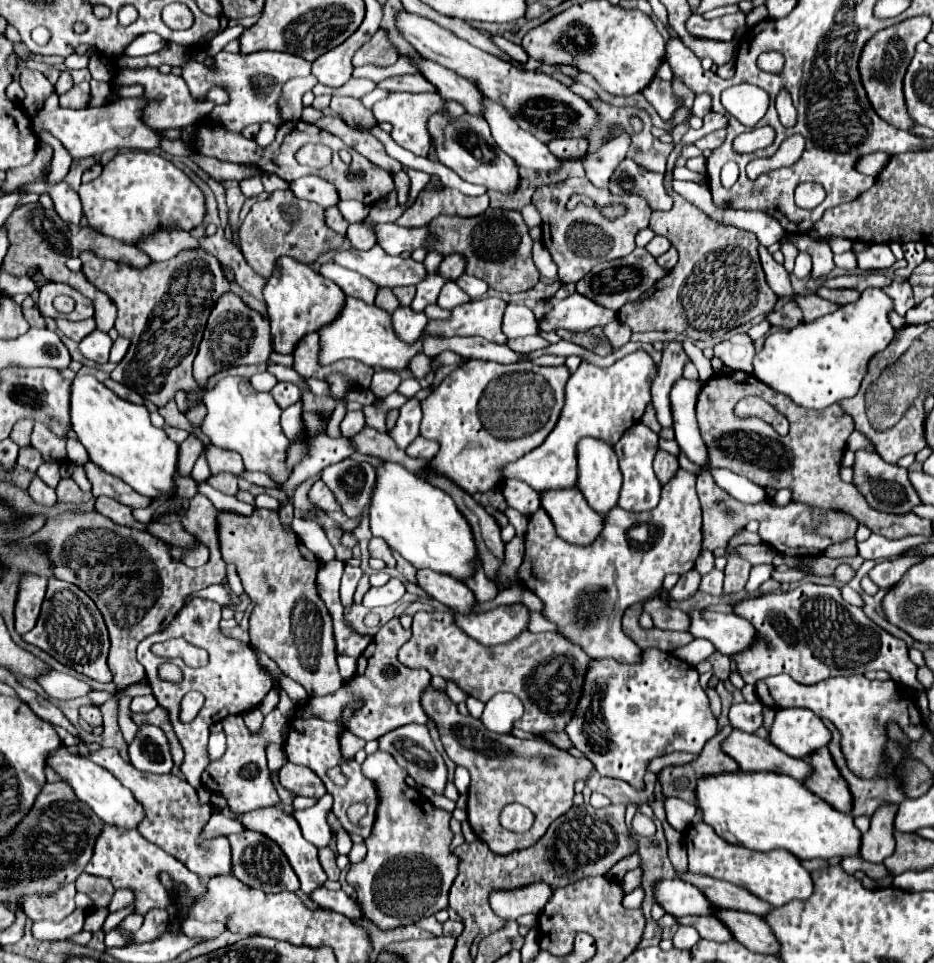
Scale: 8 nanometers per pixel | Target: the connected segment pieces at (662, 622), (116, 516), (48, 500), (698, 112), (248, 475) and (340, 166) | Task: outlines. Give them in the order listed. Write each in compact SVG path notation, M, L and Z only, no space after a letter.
M661 598L649 600L645 604L645 612L651 614L657 628L663 628L663 630L687 630L689 628L687 612L681 612L679 608L671 608Z
M101 496L95 500L95 510L103 516L107 516L109 520L113 520L115 524L121 524L121 526L131 526L131 528L137 528L141 532L147 532L147 524L143 522L137 522L133 518L133 508L113 500L113 498L107 498L107 496Z
M35 476L35 478L31 480L31 484L29 484L29 494L31 494L37 502L43 502L43 504L47 504L47 506L51 506L51 504L57 502L57 498L55 498L55 488L49 488L39 476Z
M702 93L697 95L694 99L694 104L692 108L692 115L699 118L704 118L704 116L710 112L712 109L711 97L707 93Z
M243 471L240 476L246 479L251 484L255 484L265 488L278 488L279 490L283 491L282 487L273 482L271 478L265 473Z
M351 150L351 156L353 162L351 166L347 166L341 162L339 154L333 152L331 168L327 168L325 172L325 180L335 184L341 200L353 198L365 204L373 204L391 192L393 176L387 170L371 164L355 150Z

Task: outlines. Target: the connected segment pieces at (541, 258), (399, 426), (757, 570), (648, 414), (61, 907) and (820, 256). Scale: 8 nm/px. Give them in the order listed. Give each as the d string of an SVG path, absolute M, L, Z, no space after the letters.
M535 226L535 228L531 230L531 236L533 236L533 240L535 240L535 244L533 244L533 262L535 262L537 270L539 270L543 276L551 278L553 282L559 282L559 280L557 280L557 268L553 266L553 260L551 260L547 248L545 248L543 242L541 242L541 228Z
M409 398L409 402L401 406L399 420L389 434L397 442L397 446L405 450L419 436L419 424L421 424L421 402L417 398Z
M765 564L765 566L753 566L751 568L751 576L749 576L749 582L745 586L747 592L755 592L759 590L759 586L771 578L771 572L773 572L773 564Z
M647 404L645 412L643 412L643 416L641 416L641 422L643 422L645 426L653 428L653 432L657 434L661 432L661 426L657 424L657 416L655 416L655 412L653 412L653 406L651 406L651 404Z
M67 884L53 896L25 896L23 906L31 920L63 920L75 908L75 884Z
M793 236L791 238L795 242L795 246L799 250L805 250L811 254L813 258L813 272L811 276L813 278L821 278L821 276L827 276L831 270L833 270L833 252L827 244L819 244L815 238L809 238L809 236Z

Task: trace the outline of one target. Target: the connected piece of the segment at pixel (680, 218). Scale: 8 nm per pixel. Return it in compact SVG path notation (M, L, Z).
M669 178L665 188L675 204L669 212L653 212L649 228L671 240L673 248L677 248L679 262L653 286L653 292L625 304L617 312L619 322L625 322L631 332L673 330L691 340L713 340L755 316L769 314L775 308L777 294L767 288L757 254L757 236L713 220L681 194L673 192Z

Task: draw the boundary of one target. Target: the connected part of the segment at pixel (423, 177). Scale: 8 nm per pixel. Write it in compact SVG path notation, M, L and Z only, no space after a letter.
M407 170L407 174L411 178L409 198L417 198L417 194L423 190L423 186L430 181L430 175L427 172L419 172L419 170Z

